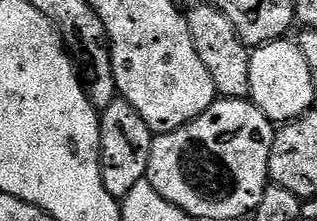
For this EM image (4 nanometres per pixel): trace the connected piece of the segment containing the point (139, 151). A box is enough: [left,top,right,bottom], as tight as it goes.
[99,96,152,200]

